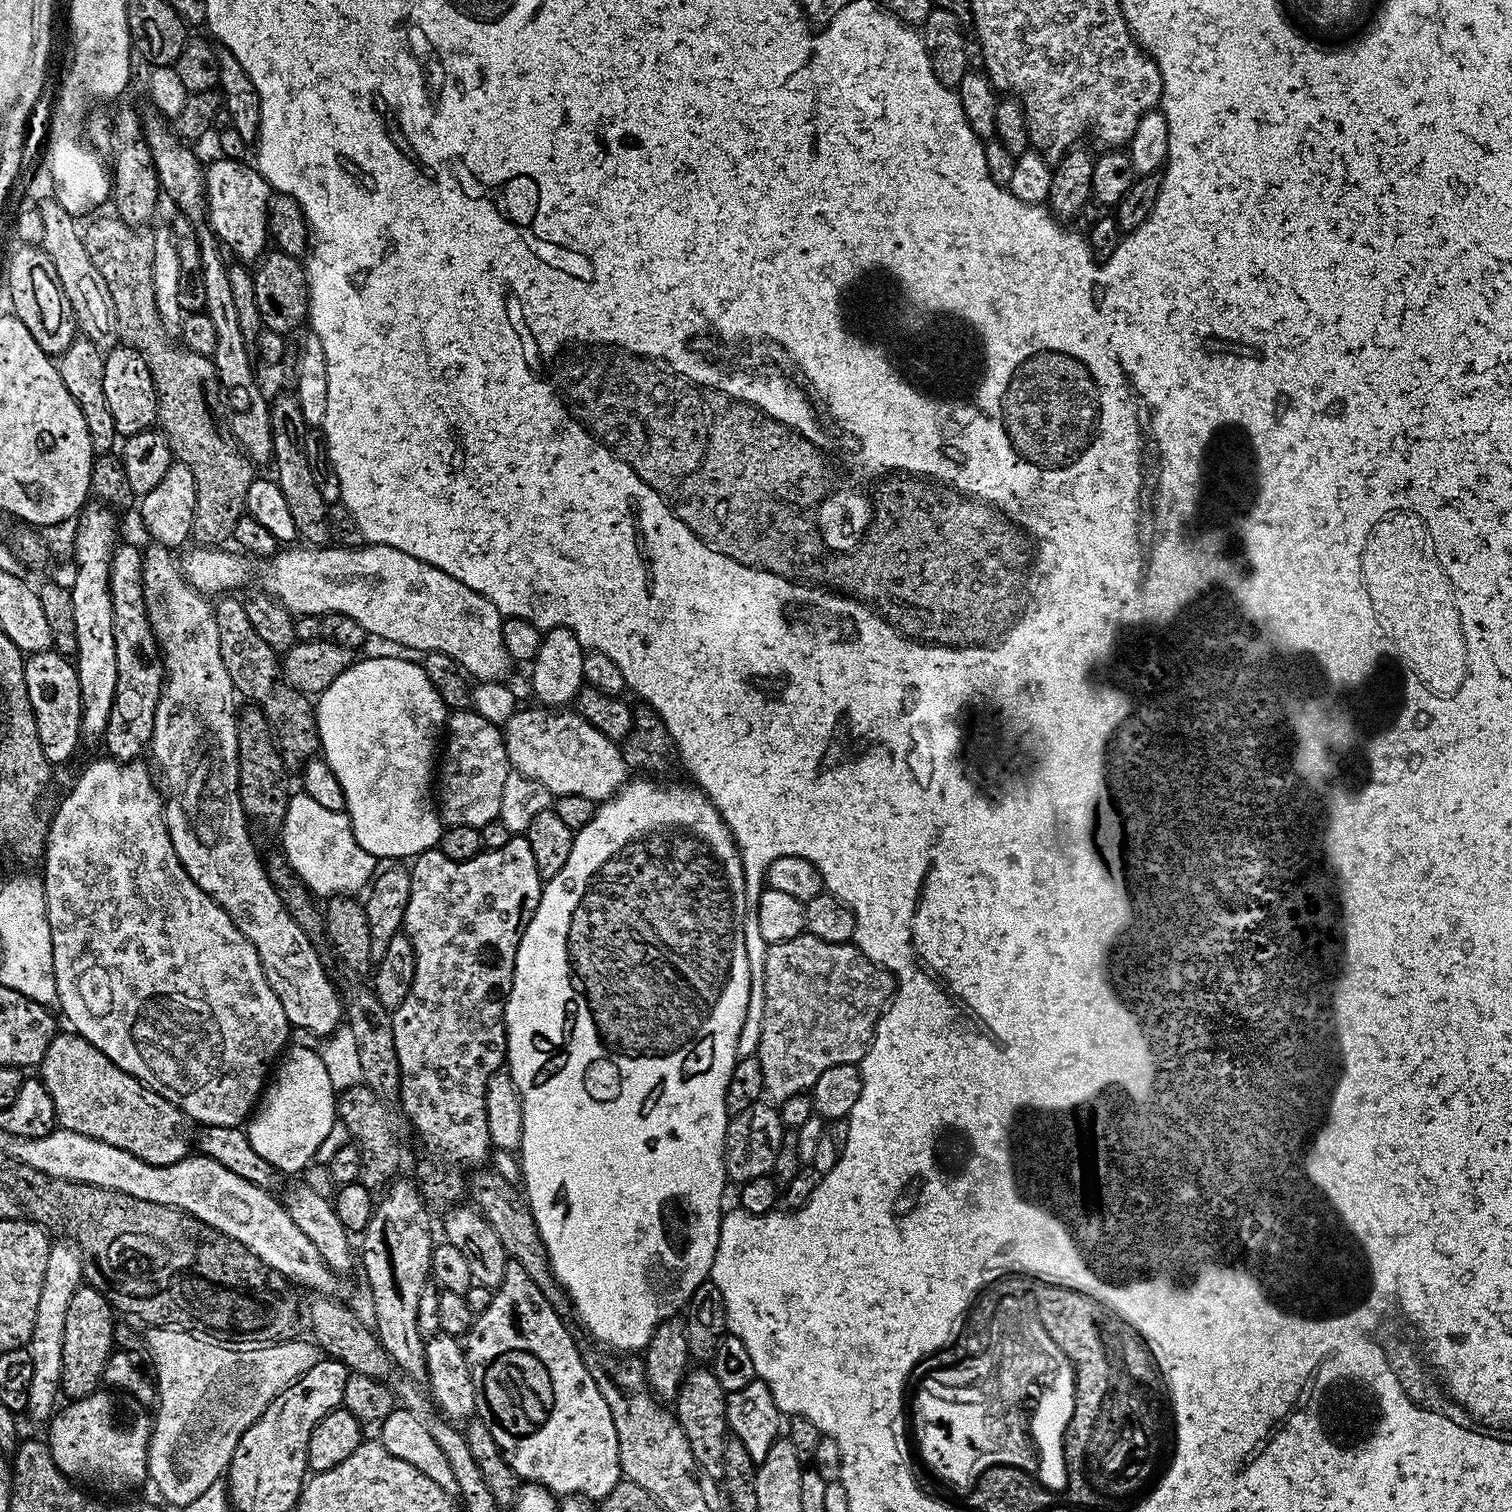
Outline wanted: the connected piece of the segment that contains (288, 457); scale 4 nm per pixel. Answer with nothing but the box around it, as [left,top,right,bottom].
[270,391,328,546]

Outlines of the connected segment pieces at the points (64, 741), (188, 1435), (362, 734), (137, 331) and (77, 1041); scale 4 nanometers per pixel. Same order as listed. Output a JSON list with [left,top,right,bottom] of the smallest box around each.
[[24,652,82,764],[146,1326,322,1509],[314,656,450,858],[81,214,256,547],[38,1030,189,1165]]

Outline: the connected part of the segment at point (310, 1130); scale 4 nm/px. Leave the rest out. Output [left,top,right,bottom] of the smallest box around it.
[246,1048,338,1174]

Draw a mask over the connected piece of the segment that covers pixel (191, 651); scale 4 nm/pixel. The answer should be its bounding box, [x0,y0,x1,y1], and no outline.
[142,543,344,1038]

